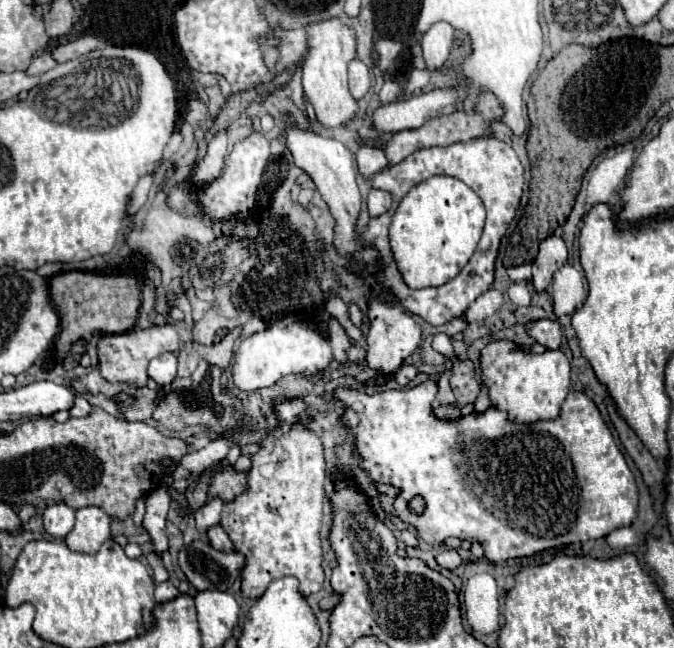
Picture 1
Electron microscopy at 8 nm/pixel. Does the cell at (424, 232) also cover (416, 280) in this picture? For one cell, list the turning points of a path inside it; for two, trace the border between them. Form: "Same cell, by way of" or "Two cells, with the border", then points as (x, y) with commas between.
Same cell, by way of (422, 257)

